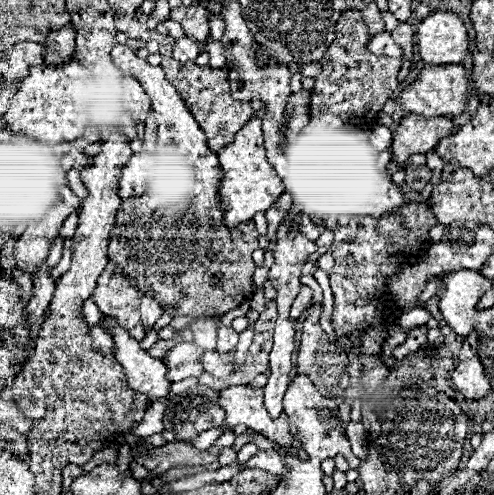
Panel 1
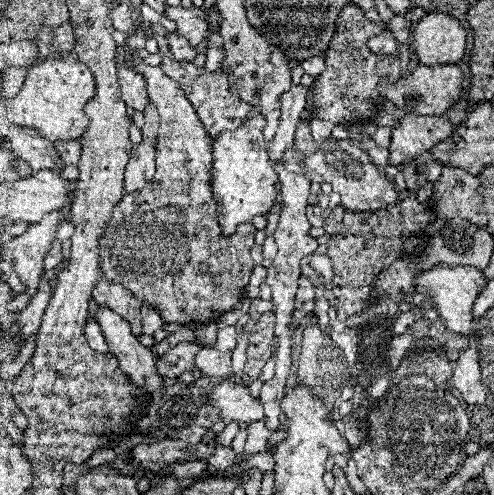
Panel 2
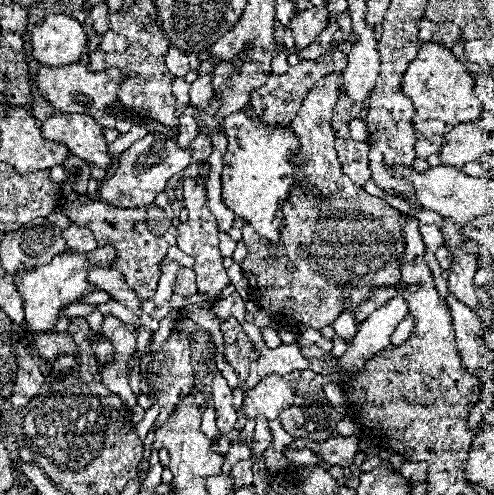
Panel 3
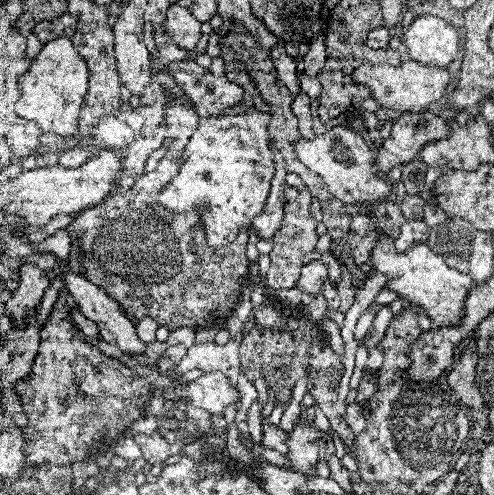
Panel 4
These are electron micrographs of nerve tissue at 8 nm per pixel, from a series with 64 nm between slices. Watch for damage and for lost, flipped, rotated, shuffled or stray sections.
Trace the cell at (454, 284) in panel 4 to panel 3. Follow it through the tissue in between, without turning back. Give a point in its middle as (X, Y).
(47, 289)

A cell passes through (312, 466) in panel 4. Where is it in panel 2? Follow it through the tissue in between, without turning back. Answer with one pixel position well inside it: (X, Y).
(301, 494)

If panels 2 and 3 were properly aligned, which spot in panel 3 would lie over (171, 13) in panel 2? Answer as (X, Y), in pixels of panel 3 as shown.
(322, 13)

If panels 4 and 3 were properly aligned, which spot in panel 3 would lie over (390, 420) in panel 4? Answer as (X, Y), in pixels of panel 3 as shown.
(103, 420)

